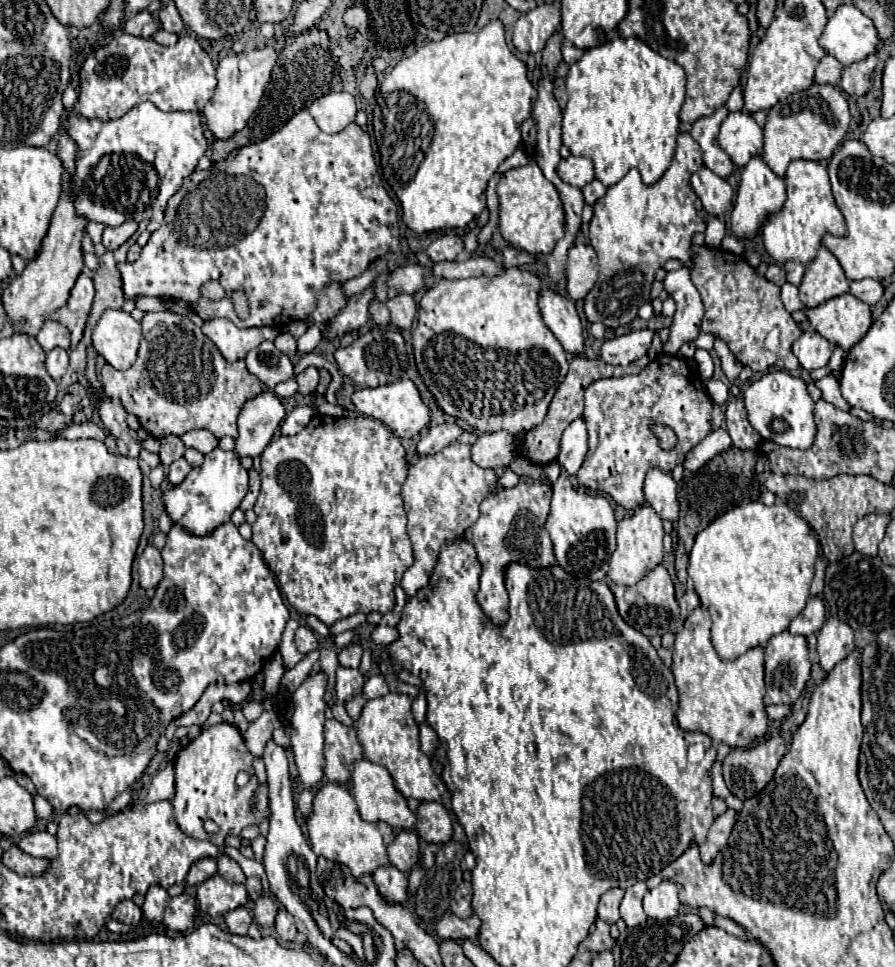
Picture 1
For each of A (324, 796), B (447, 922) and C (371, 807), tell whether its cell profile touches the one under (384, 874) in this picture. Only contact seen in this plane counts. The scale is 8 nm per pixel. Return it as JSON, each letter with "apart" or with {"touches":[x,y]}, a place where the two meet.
{"A":{"touches":[380,866]},"B":"apart","C":"apart"}

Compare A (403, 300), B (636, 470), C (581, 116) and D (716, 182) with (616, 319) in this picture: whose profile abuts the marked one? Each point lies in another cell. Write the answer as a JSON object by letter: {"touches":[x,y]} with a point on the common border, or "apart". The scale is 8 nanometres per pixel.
{"A":"apart","B":"apart","C":{"touches":[640,173]},"D":{"touches":[690,183]}}

